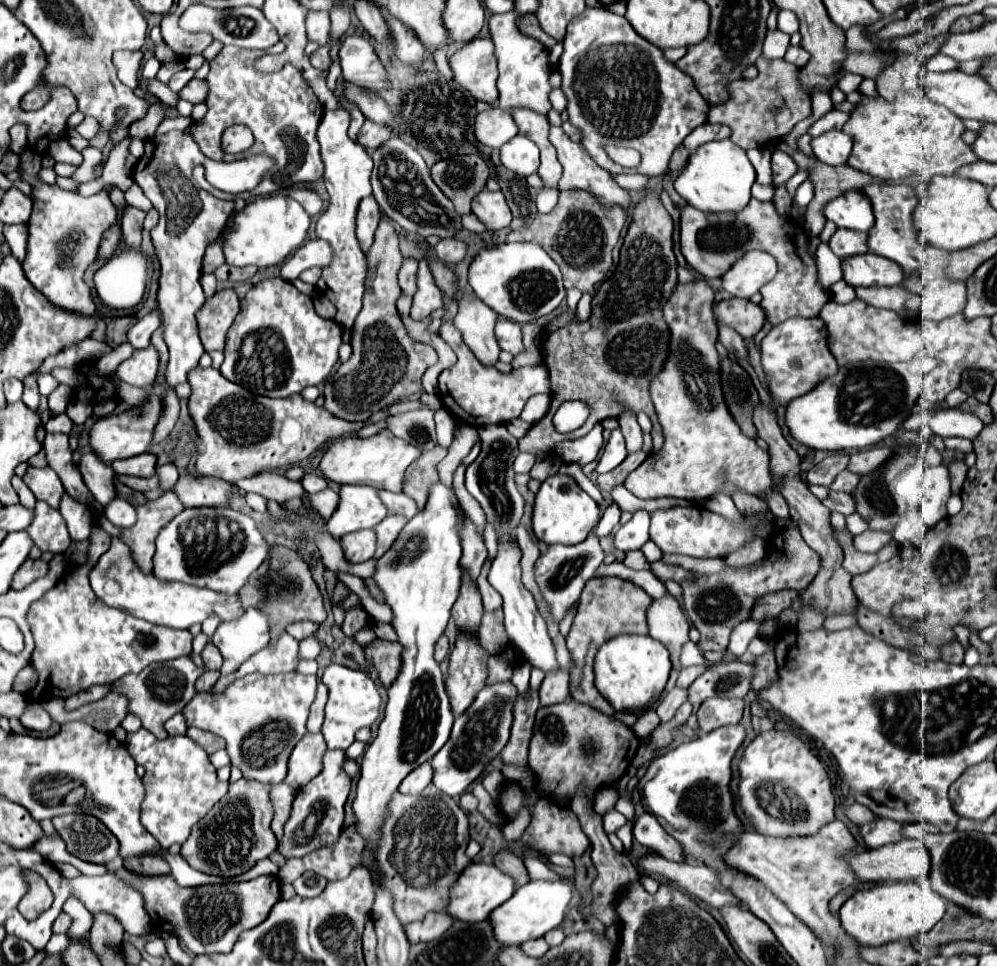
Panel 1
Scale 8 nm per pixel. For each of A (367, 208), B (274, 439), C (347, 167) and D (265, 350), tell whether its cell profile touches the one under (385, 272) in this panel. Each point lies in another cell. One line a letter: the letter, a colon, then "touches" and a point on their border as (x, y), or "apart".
A: touches (374, 235)
B: touches (337, 416)
C: touches (363, 291)
D: touches (332, 372)

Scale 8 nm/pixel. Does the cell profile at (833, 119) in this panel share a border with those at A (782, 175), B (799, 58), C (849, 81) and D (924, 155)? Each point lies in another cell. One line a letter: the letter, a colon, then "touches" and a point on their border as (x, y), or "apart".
A: apart
B: apart
C: apart
D: touches (846, 122)

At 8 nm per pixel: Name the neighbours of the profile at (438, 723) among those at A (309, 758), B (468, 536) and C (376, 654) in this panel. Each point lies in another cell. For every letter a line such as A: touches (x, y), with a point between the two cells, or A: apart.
A: apart
B: touches (460, 539)
C: touches (400, 663)

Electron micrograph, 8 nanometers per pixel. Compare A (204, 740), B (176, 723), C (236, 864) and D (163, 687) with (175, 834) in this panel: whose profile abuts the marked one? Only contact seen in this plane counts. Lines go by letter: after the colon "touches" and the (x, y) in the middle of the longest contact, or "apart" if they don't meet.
A: touches (197, 744)
B: touches (177, 735)
C: touches (205, 813)
D: touches (154, 734)

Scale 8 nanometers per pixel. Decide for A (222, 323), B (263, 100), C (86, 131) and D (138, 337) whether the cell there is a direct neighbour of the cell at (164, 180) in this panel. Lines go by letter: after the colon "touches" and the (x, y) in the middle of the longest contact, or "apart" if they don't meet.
A: touches (197, 325)
B: touches (192, 136)
C: apart
D: touches (159, 314)

